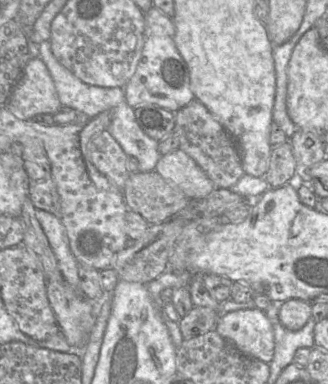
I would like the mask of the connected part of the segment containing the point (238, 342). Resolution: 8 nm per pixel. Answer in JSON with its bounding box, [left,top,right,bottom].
[215,308,274,363]

